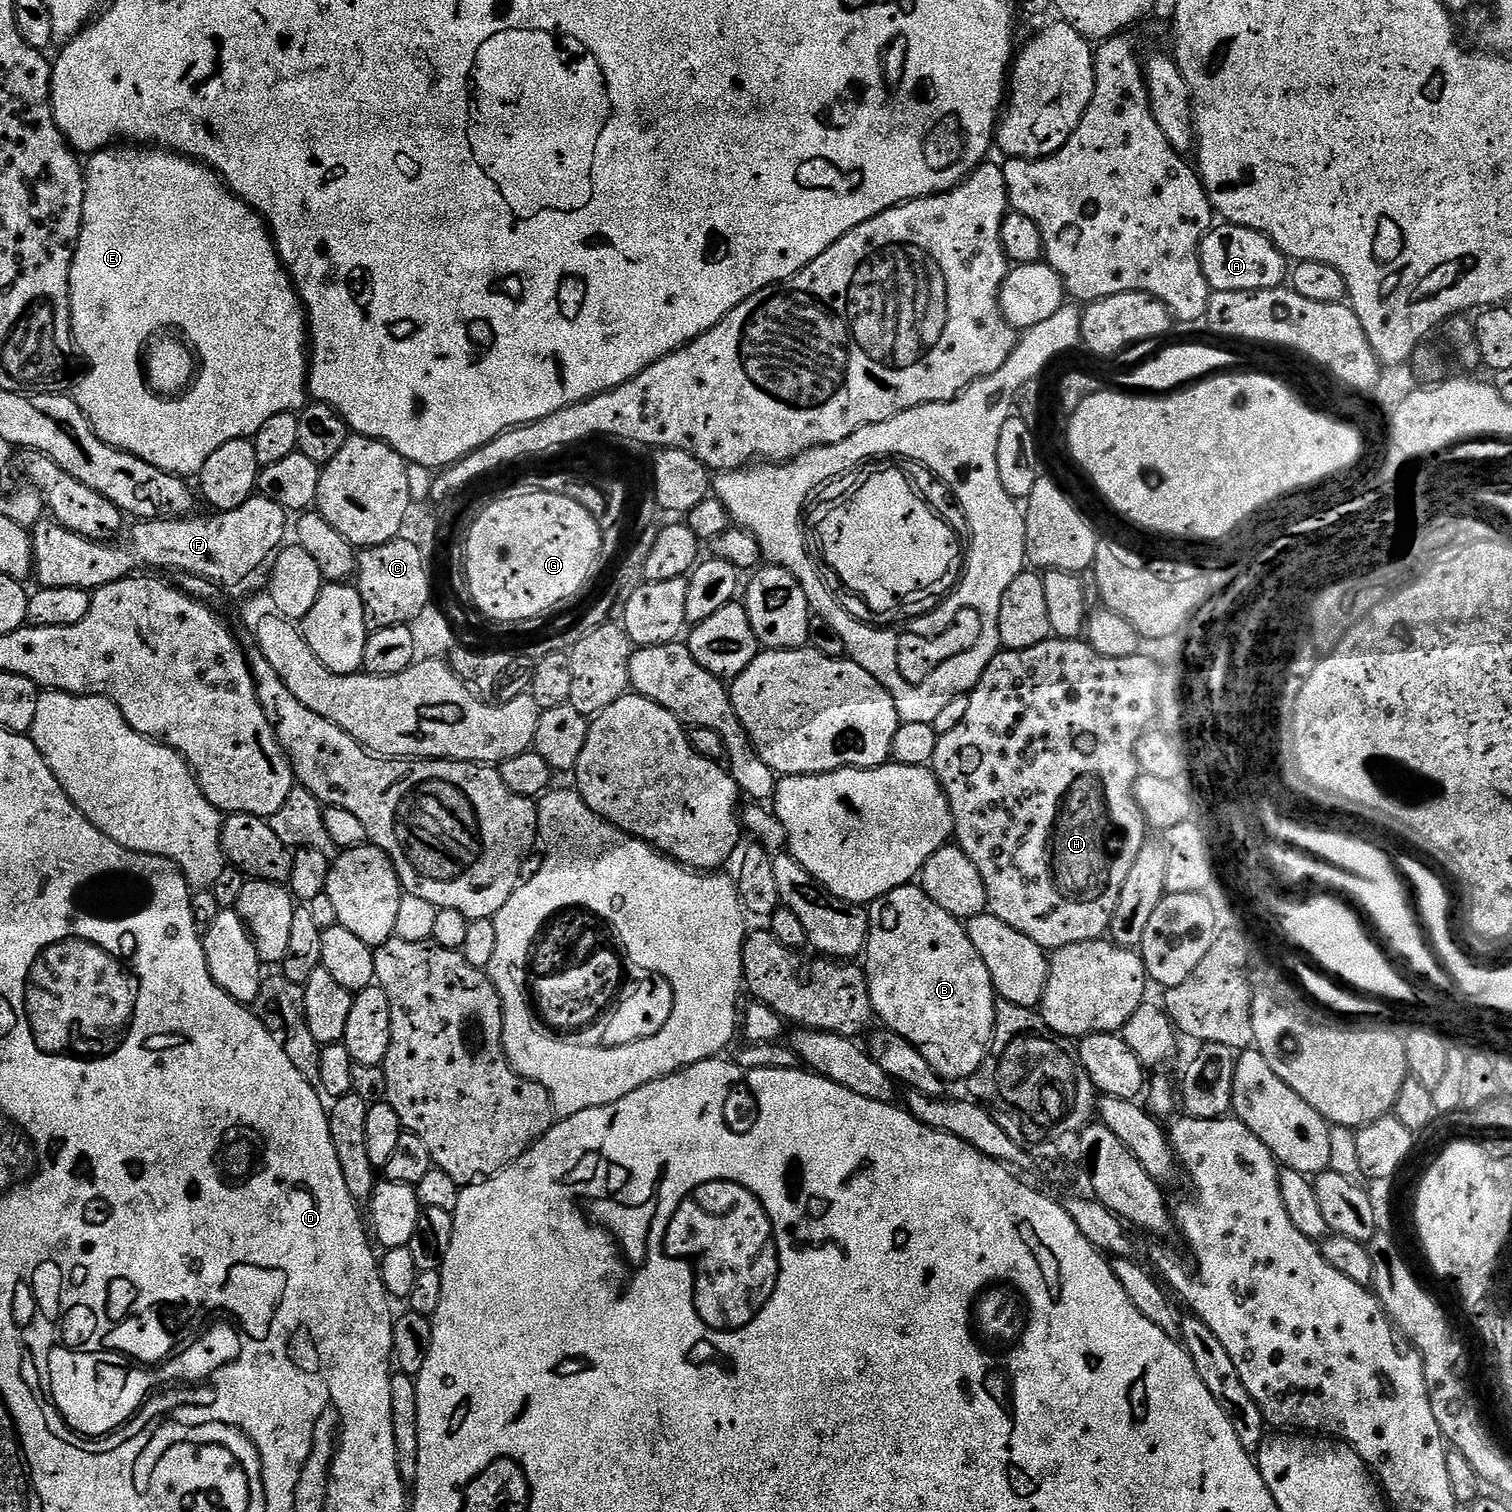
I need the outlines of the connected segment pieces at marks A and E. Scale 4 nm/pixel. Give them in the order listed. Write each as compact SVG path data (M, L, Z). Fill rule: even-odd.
M1220 222L1200 243L1202 274L1213 292L1261 292L1285 287L1290 276L1290 260L1270 238L1246 226Z
M109 146L87 157L80 241L70 266L70 306L75 347L92 367L76 384L74 399L77 406L102 442L134 454L158 470L181 478L199 477L202 466L206 466L206 458L210 458L218 446L254 438L258 430L262 430L262 426L274 418L274 414L299 413L306 403L310 359L308 318L304 305L300 303L300 293L276 253L276 241L264 217L255 212L243 198L232 193L232 189L208 165L191 156L182 156L159 146ZM163 328L177 328L199 360L198 371L190 387L179 398L165 398L154 392L146 379L146 368L142 363L146 345L153 339L152 332L160 332Z

